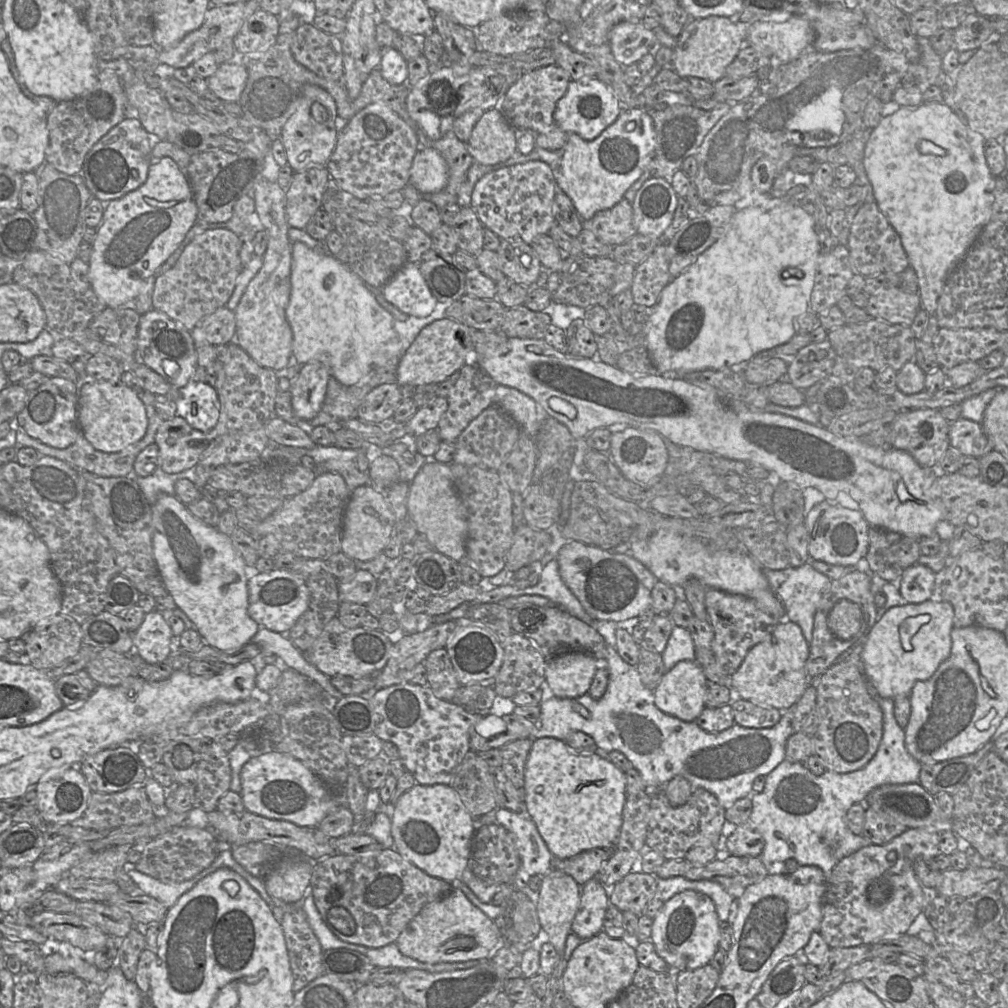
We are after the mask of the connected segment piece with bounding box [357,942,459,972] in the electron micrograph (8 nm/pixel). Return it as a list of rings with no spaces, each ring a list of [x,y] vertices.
[[[390,943],[380,948],[357,947],[357,950],[365,954],[376,968],[393,967],[401,970],[412,968],[423,969],[430,972],[441,972],[446,969],[459,967],[458,964],[438,963],[428,964],[419,962],[413,958],[403,955],[395,943]]]

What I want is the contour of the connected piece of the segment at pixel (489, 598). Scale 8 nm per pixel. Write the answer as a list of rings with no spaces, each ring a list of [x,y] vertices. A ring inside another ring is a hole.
[[[557,558],[550,560],[544,565],[540,580],[535,586],[525,589],[519,589],[516,584],[499,586],[482,593],[474,601],[474,604],[500,602],[508,597],[520,597],[523,593],[536,594],[548,598],[571,616],[596,629],[607,642],[607,656],[604,660],[609,670],[606,691],[599,699],[592,698],[589,693],[577,699],[558,698],[553,695],[545,680],[540,688],[542,690],[542,701],[539,705],[540,716],[538,722],[534,724],[534,730],[532,730],[533,739],[552,737],[565,741],[568,734],[572,731],[584,732],[594,739],[599,750],[606,753],[619,751],[624,754],[640,773],[647,789],[663,789],[672,778],[679,775],[689,781],[692,791],[697,788],[703,788],[713,794],[725,810],[730,808],[738,799],[751,796],[754,780],[759,776],[766,777],[785,759],[786,743],[792,735],[792,719],[795,713],[795,705],[784,710],[779,722],[771,728],[745,728],[733,724],[730,728],[719,733],[705,732],[698,726],[696,721],[681,721],[663,713],[656,707],[654,691],[643,685],[636,666],[627,664],[615,649],[614,631],[618,628],[618,623],[590,620],[587,617],[578,599],[563,582]]]

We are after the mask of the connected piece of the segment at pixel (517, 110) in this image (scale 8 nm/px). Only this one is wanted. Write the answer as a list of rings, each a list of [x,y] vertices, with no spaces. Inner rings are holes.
[[[555,63],[524,73],[504,95],[502,113],[514,128],[527,128],[536,134],[545,132],[554,124],[556,106],[570,81],[569,74]]]

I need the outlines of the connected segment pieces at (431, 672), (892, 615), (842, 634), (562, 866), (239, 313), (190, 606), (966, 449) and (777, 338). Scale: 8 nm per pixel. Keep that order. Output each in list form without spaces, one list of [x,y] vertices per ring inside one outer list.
[[[446,647],[432,651],[424,661],[427,685],[442,700],[451,701],[461,686],[458,682]]]
[[[933,597],[919,604],[889,608],[866,634],[860,659],[871,694],[895,699],[910,696],[914,684],[929,679],[951,651],[954,611],[950,603]]]
[[[839,600],[828,616],[831,632],[841,640],[849,640],[862,628],[862,612],[858,604],[847,600]]]
[[[603,848],[589,849],[567,859],[559,859],[552,855],[551,869],[566,873],[581,887],[597,877],[600,868],[610,855],[611,850]]]
[[[262,176],[262,180],[255,185],[253,199],[255,211],[267,233],[268,244],[260,270],[249,282],[234,311],[234,342],[257,364],[278,373],[288,367],[293,353],[293,333],[286,316],[291,295],[292,255],[285,190],[277,182],[267,181]]]
[[[168,494],[159,495],[152,504],[152,525],[153,553],[164,585],[203,640],[229,654],[250,643],[259,629],[258,623],[248,614],[248,581],[253,572],[233,547],[230,536],[195,518],[175,495]]]
[[[963,417],[951,424],[949,444],[962,454],[979,459],[993,449],[982,424]]]
[[[783,201],[771,208],[737,210],[722,236],[662,291],[646,322],[645,346],[660,374],[732,367],[756,354],[775,349],[797,334],[797,321],[811,310],[818,260],[821,257],[814,218]]]

